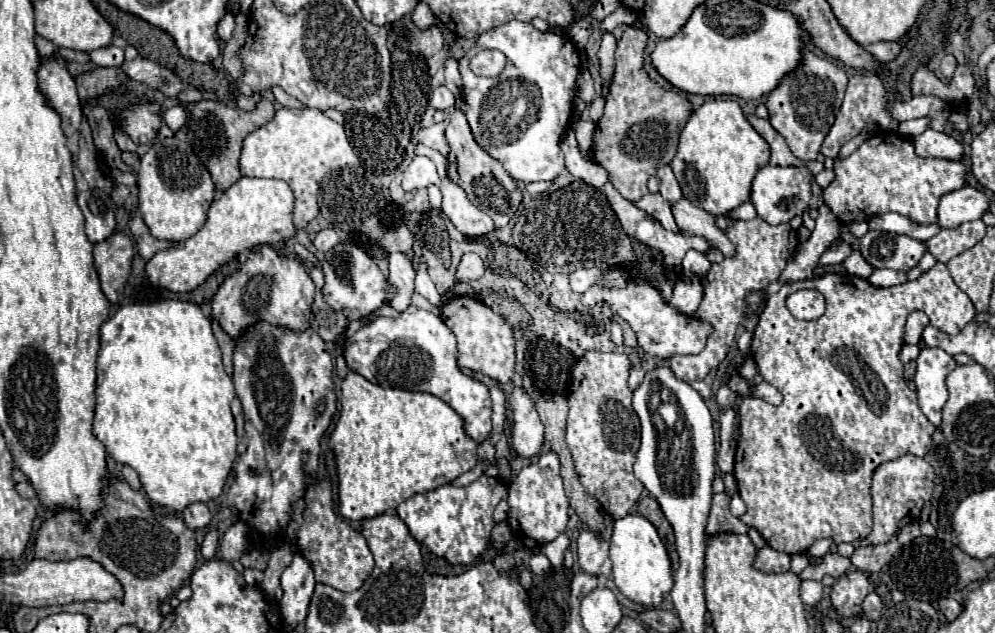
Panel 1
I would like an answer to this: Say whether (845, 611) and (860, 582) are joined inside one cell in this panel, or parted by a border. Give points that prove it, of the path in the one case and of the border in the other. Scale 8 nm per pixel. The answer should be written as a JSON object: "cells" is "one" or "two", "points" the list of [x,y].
{"cells":"one","points":[[850,602],[852,588]]}

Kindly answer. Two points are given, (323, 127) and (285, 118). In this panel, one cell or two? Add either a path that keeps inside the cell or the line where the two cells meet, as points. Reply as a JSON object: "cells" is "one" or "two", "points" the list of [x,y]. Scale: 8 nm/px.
{"cells":"one","points":[[304,127]]}

